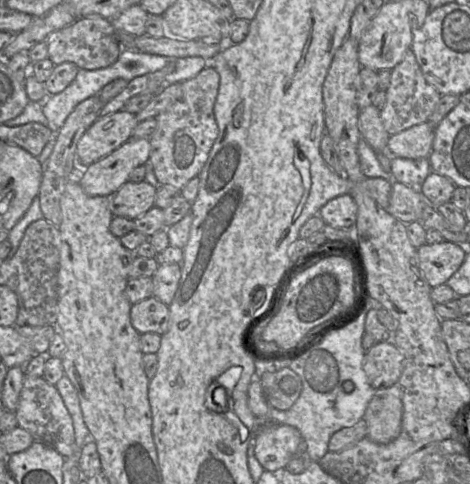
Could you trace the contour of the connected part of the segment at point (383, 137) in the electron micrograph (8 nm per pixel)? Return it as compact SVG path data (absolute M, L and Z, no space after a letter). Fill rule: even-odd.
M373 104L367 106L360 112L359 130L362 138L375 150L375 152L383 152L390 161L393 156L388 149L388 140L390 134L384 128L381 111Z

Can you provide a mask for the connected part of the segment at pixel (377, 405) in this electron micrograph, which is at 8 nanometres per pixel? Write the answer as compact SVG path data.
M398 384L376 390L363 416L368 428L367 437L377 444L388 444L401 433L402 390Z

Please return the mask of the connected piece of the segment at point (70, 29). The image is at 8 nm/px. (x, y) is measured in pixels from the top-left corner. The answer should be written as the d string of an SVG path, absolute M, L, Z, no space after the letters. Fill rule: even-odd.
M101 16L77 18L72 24L51 33L47 37L46 43L48 58L55 65L72 62L85 70L95 70L112 65L123 50L112 21Z

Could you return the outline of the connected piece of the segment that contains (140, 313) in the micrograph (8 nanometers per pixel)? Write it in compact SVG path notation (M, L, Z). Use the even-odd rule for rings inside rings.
M154 296L133 304L130 319L140 334L154 332L163 335L170 328L169 307Z

